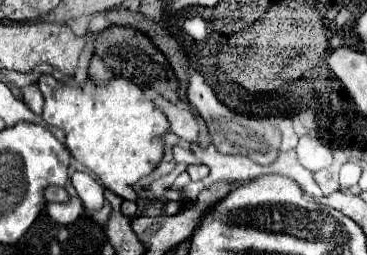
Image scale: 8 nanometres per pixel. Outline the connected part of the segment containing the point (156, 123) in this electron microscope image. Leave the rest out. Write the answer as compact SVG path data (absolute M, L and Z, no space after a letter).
M43 75L37 87L45 99L43 119L67 133L65 145L71 155L95 173L105 189L121 199L135 201L133 183L147 177L163 159L165 143L161 135L169 131L165 113L145 97L141 87L125 77L113 77L103 87L87 77L83 85L69 87L51 75Z

